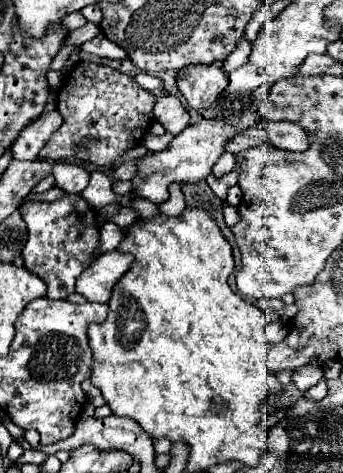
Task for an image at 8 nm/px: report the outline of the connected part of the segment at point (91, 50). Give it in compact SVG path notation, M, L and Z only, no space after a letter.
M98 34L96 38L84 42L80 46L80 50L86 54L92 54L92 56L98 56L98 58L110 58L110 60L126 60L128 58L128 54L118 44L112 44L112 40L108 40L104 34Z

